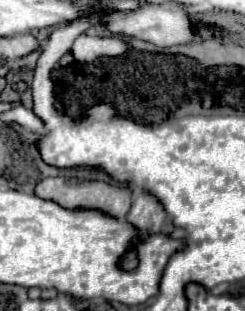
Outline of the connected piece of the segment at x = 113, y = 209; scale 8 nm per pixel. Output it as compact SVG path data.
M45 178L35 186L33 194L43 200L57 202L67 210L101 210L115 220L125 220L127 210L131 208L131 190L123 186L109 186L105 182L81 182L77 178Z

